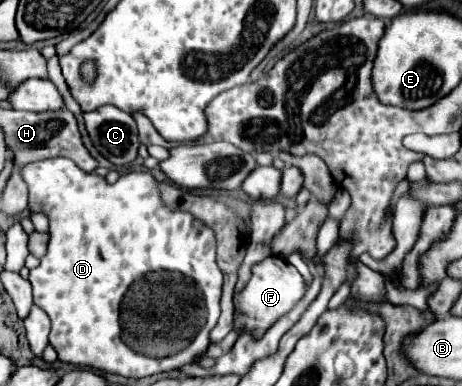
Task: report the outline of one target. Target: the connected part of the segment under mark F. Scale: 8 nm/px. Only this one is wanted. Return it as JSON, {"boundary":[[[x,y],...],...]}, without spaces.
{"boundary":[[[271,255],[251,267],[251,279],[239,293],[233,295],[233,305],[235,305],[235,325],[233,327],[241,329],[241,333],[249,333],[253,339],[263,337],[265,331],[277,319],[281,319],[301,301],[305,291],[307,291],[307,285],[301,273],[291,263],[287,263],[287,259]]]}

